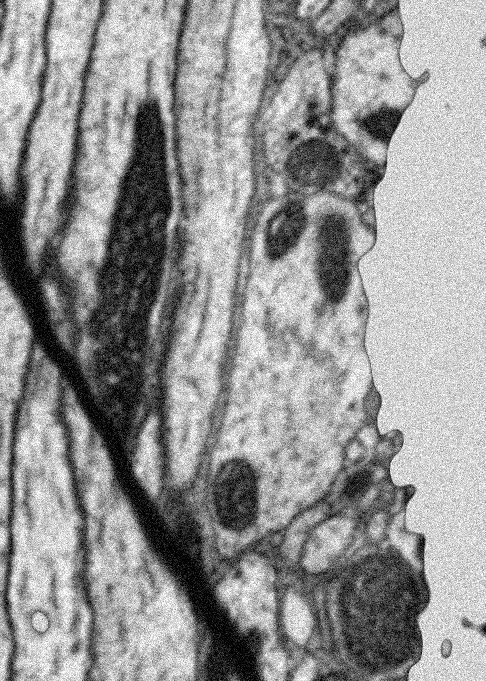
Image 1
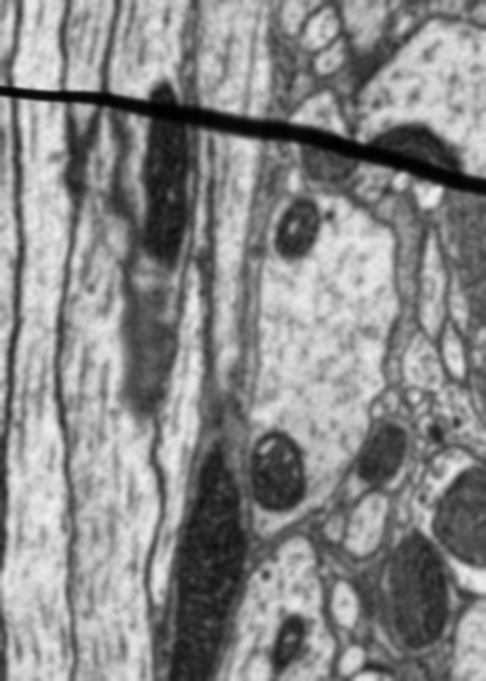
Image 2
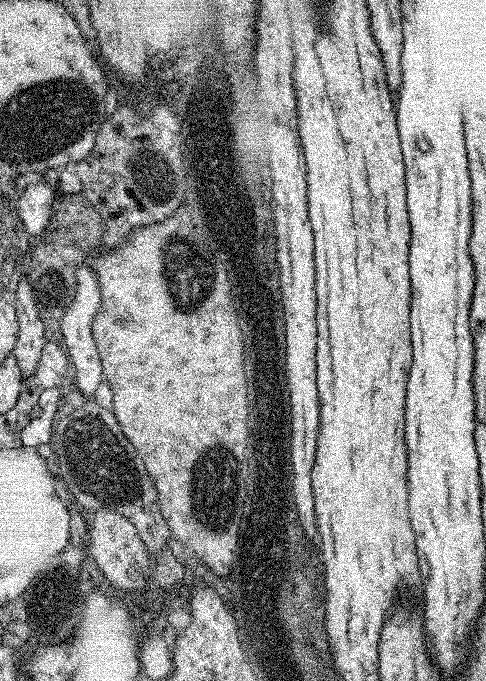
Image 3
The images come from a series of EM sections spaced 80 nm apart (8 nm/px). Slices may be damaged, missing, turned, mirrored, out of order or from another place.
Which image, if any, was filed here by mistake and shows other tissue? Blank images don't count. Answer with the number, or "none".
none

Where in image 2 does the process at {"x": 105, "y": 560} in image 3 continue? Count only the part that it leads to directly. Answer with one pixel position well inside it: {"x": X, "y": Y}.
{"x": 366, "y": 524}

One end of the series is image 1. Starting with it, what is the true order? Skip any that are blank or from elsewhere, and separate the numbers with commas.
1, 2, 3

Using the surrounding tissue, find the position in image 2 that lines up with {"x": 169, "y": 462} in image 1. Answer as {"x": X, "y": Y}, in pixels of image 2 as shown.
{"x": 196, "y": 430}

